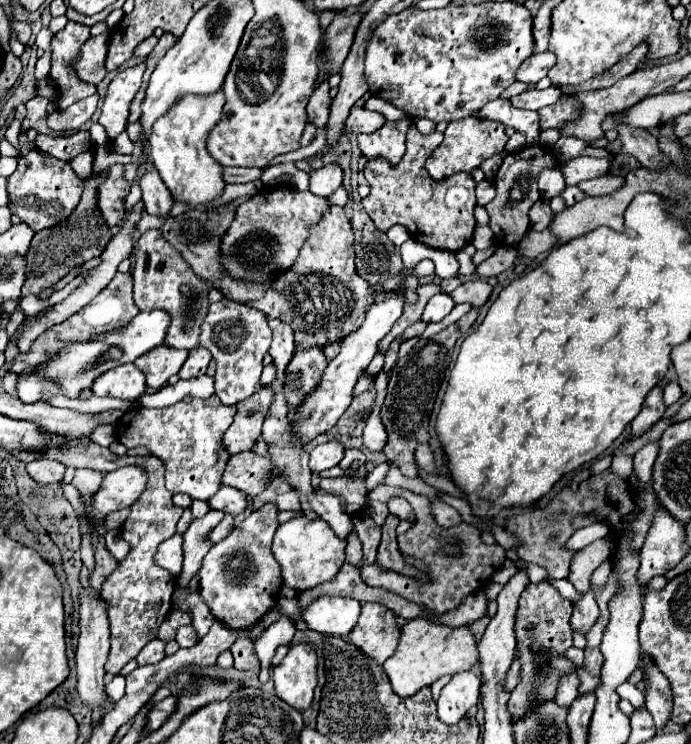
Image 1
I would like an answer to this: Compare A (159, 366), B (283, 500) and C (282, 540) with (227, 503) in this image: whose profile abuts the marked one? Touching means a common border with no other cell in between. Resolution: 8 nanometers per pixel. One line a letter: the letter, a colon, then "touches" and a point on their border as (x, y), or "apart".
A: apart
B: apart
C: apart

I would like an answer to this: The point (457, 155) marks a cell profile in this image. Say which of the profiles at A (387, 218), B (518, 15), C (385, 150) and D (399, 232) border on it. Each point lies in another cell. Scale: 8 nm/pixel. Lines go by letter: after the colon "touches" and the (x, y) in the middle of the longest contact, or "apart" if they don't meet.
A: touches (430, 154)
B: touches (459, 119)
C: apart
D: apart

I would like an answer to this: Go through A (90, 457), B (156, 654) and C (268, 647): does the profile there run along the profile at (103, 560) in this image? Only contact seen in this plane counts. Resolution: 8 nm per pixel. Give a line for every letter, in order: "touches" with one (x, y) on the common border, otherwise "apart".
A: touches (108, 576)
B: apart
C: apart

